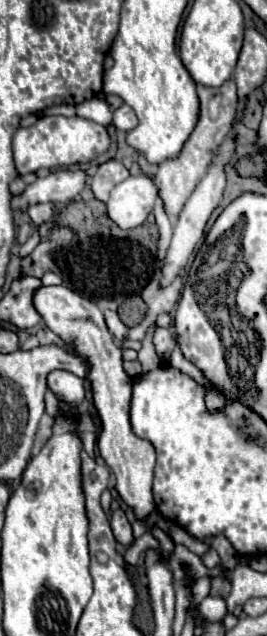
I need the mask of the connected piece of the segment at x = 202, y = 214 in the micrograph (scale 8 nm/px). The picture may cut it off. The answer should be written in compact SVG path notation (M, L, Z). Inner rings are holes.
M238 109L236 117L234 117L234 121L232 121L232 129L230 129L228 137L222 141L222 145L218 147L218 153L216 153L214 161L210 163L208 173L202 177L202 181L198 183L198 187L194 189L194 193L192 193L190 199L186 201L186 205L184 205L184 209L182 209L178 221L174 223L174 235L172 235L172 243L170 243L170 249L168 249L168 255L166 255L166 265L164 265L164 269L162 269L160 285L168 285L168 283L174 281L174 277L178 275L178 271L186 265L188 257L192 255L194 245L198 243L198 239L204 237L206 221L208 221L208 217L212 215L212 211L216 209L216 205L218 205L218 201L220 201L220 197L222 197L222 191L224 191L224 187L226 187L226 173L224 173L224 167L230 163L230 159L232 159L232 155L234 155L234 151L236 151L236 129L234 129L234 127L236 127L242 119L244 119L244 109Z

